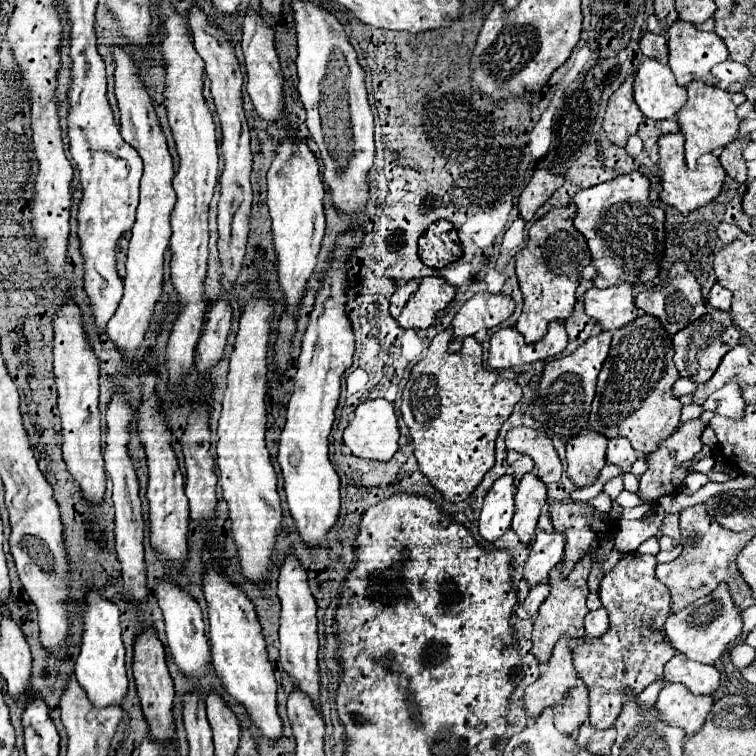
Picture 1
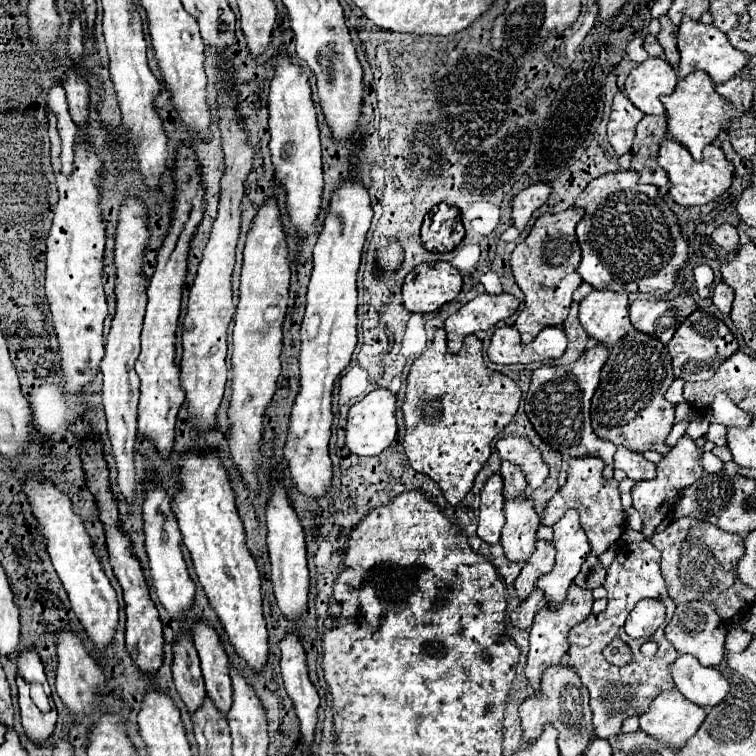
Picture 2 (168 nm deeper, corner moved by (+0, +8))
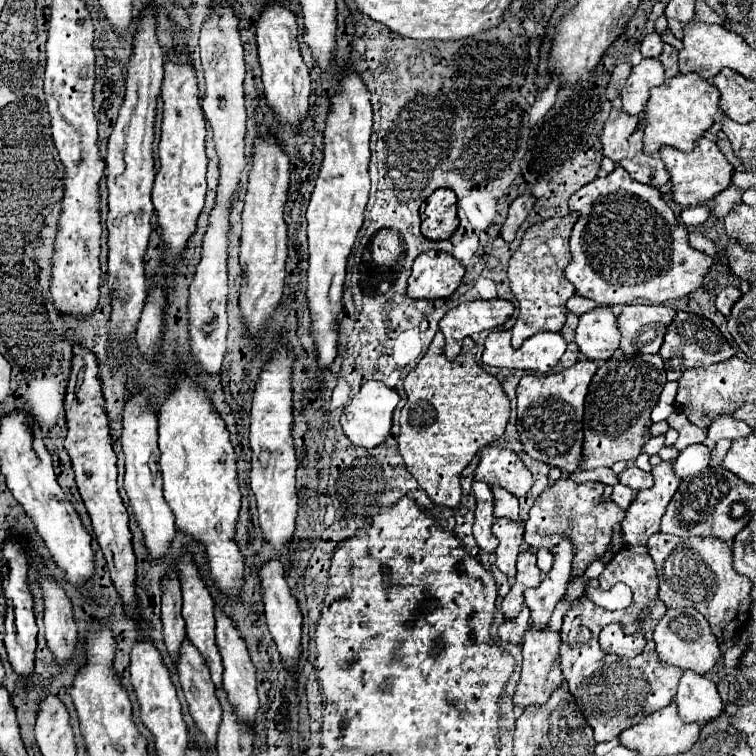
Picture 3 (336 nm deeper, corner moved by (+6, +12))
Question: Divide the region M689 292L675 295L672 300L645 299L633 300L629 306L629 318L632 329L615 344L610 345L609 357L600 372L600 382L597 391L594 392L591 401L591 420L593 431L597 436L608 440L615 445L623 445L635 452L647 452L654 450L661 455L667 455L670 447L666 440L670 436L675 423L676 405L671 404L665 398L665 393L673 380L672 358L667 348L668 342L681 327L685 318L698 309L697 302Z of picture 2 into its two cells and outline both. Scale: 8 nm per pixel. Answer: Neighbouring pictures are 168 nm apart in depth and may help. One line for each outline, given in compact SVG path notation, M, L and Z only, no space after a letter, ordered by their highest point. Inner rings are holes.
M687 292L675 295L672 300L633 300L629 306L631 325L667 345L685 318L698 309L693 298Z
M632 327L627 335L610 345L609 357L600 372L600 382L591 401L591 420L597 436L635 452L654 450L667 455L666 440L675 423L676 405L665 398L673 380L672 358L662 340Z

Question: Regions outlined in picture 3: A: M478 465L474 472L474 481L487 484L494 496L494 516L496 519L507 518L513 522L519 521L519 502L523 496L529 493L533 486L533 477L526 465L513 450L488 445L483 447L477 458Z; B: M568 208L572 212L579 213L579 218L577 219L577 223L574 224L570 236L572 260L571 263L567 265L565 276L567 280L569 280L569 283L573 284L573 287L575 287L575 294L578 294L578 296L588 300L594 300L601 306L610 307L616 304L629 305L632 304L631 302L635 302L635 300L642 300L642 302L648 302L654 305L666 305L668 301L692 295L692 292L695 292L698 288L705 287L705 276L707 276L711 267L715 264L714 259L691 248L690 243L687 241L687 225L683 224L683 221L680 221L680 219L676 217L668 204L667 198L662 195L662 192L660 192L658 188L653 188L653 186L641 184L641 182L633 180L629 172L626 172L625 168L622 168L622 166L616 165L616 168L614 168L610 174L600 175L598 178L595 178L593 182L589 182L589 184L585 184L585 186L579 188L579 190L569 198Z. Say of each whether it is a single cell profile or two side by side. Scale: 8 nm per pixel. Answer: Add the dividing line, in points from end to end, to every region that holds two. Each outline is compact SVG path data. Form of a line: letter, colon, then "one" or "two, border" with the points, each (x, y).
A: two, border (492, 489), (495, 486), (501, 487), (518, 498)
B: one

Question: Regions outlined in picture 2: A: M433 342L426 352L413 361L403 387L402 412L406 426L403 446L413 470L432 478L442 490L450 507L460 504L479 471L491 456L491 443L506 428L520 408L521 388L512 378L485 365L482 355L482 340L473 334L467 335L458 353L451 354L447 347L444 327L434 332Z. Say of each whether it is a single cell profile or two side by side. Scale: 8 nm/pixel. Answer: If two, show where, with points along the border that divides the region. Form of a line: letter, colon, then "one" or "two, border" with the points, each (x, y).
A: one

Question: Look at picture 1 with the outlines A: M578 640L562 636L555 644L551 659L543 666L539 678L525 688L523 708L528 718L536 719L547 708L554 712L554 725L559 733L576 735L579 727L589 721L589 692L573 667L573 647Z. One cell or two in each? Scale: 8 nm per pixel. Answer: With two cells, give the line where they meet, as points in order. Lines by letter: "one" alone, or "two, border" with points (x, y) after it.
A: one

